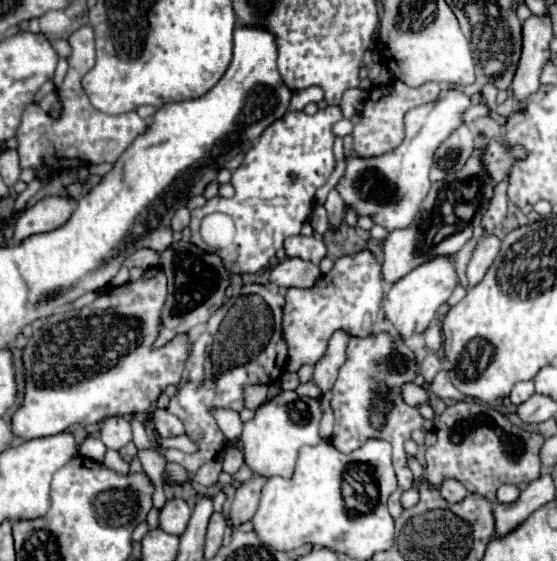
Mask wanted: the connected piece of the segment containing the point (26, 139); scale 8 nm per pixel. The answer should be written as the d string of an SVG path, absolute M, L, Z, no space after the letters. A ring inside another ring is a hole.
M81 26L77 32L73 32L67 38L71 46L69 56L69 70L67 76L59 88L59 98L63 104L63 112L59 118L51 118L47 112L43 112L37 104L29 104L23 112L23 122L17 130L19 140L19 158L21 168L33 168L45 182L49 182L47 168L53 164L53 154L57 156L61 166L79 168L85 164L101 164L101 162L115 162L139 136L145 132L147 124L143 118L139 118L137 112L127 112L119 116L109 116L99 110L95 110L87 98L87 94L81 88L81 78L93 68L95 64L95 38L91 26Z

